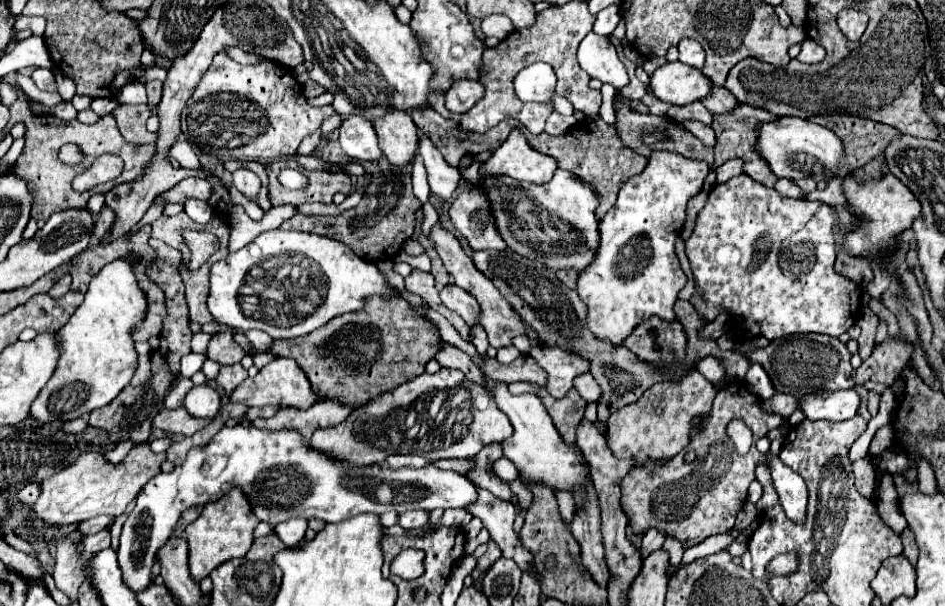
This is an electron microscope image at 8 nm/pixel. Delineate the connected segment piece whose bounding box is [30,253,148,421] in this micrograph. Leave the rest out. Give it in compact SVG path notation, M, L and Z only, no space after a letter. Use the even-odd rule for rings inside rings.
M132 253L128 257L116 259L114 263L108 263L90 281L82 305L60 329L62 357L52 379L32 403L30 415L34 419L68 421L90 415L90 411L112 403L112 399L130 385L138 361L132 331L142 323L142 319L146 319L148 311L146 293L142 291L134 273L134 267L138 263L140 257Z

